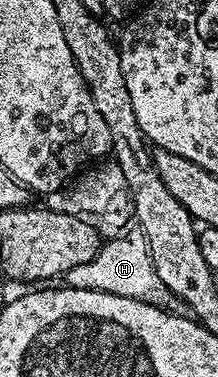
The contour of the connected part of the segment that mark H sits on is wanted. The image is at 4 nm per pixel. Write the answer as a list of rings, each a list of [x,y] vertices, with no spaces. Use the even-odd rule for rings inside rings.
[[[136,224],[129,225],[119,236],[107,239],[96,257],[88,264],[76,265],[70,269],[64,280],[71,289],[108,291],[110,294],[123,295],[126,298],[136,298],[138,302],[160,307],[181,318],[193,317],[188,304],[177,298],[160,280],[160,276],[156,275],[143,230]]]

